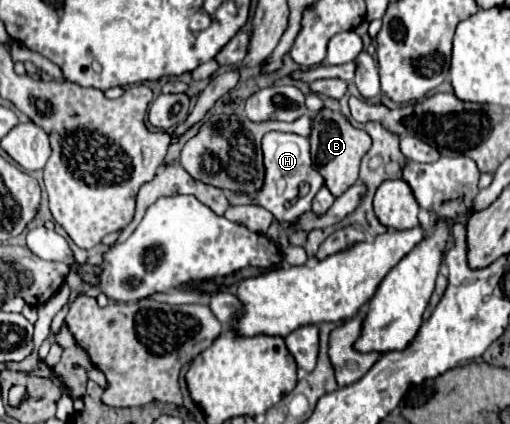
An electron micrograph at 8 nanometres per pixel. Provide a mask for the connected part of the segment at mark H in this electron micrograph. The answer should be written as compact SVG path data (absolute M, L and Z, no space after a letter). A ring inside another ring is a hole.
M268 132L262 140L264 148L264 166L266 166L266 180L260 192L252 194L256 198L256 204L266 208L276 220L280 222L292 222L298 220L298 216L306 210L310 210L310 202L318 188L324 184L324 178L312 168L310 160L310 142L304 136L298 134L286 134L286 132ZM306 182L310 186L310 192L306 196L298 196L298 184ZM290 200L294 204L286 206Z

